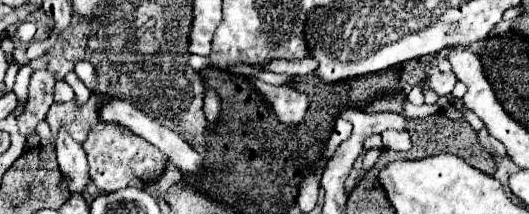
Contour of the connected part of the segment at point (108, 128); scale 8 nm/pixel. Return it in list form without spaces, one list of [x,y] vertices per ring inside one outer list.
[[[98,121],[90,129],[82,147],[88,155],[90,177],[92,177],[94,185],[104,189],[106,193],[112,193],[112,191],[118,191],[124,187],[146,189],[148,185],[160,181],[170,165],[170,161],[166,159],[166,155],[162,155],[162,151],[158,151],[158,147],[146,143],[146,139],[134,135],[130,129],[122,127],[120,123]]]

